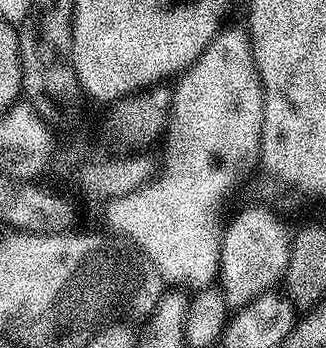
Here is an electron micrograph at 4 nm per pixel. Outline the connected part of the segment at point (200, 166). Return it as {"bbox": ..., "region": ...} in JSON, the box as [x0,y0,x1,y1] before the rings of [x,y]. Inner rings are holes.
{"bbox":[106,27,264,291],"region":[[[244,27],[219,30],[205,52],[184,70],[172,86],[170,115],[161,141],[161,165],[149,182],[123,197],[106,202],[107,226],[138,246],[158,267],[166,282],[187,291],[208,288],[218,278],[220,247],[223,245],[223,206],[239,183],[256,168],[259,160],[261,123],[264,121],[264,93],[252,59],[250,34]]]}

